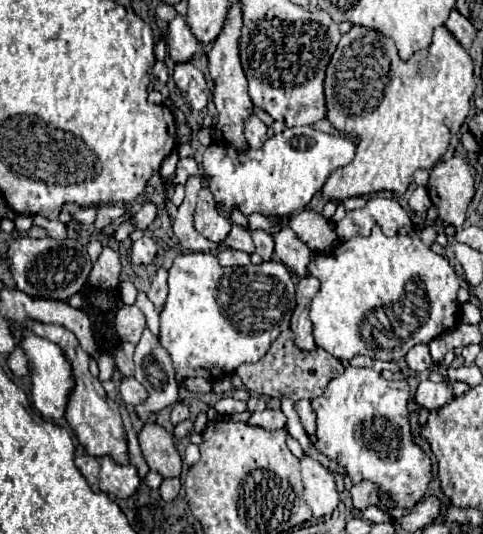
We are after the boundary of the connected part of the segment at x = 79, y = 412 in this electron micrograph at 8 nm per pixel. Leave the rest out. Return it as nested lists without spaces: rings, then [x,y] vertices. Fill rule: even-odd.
[[[24,322],[24,326],[32,328],[32,332],[36,332],[38,336],[56,342],[64,350],[64,354],[68,356],[68,360],[72,364],[76,388],[70,394],[70,402],[68,402],[68,408],[66,408],[66,420],[72,426],[72,430],[76,432],[78,442],[86,448],[86,452],[90,456],[110,456],[114,462],[130,464],[128,440],[126,440],[126,430],[124,430],[124,424],[122,424],[118,404],[106,396],[100,380],[90,374],[90,370],[88,370],[90,356],[80,348],[76,336],[70,330],[66,330],[64,326],[58,326],[58,324],[44,326],[42,322]],[[76,346],[78,346],[78,352],[76,352]]]

